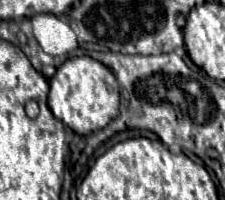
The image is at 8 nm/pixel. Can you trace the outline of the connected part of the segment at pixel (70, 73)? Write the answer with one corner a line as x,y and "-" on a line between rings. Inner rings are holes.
83,55
67,59
57,69
49,85
49,109
57,119
61,119
69,129
73,129
79,135
89,135
97,129
103,129
113,117
119,115
119,83
103,63
91,57

